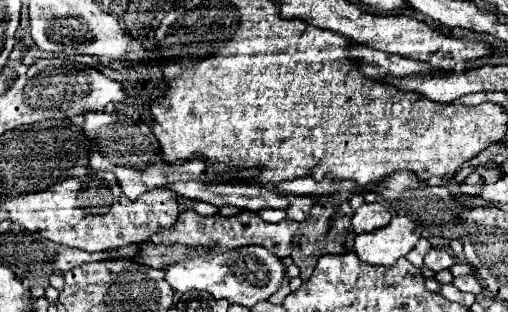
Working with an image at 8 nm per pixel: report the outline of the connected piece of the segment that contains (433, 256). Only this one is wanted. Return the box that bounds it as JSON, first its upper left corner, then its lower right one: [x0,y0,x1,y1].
[425,249,457,273]

